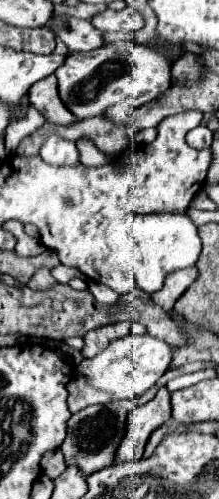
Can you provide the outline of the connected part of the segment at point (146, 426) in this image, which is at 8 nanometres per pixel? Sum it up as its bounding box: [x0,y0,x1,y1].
[115,388,171,462]

